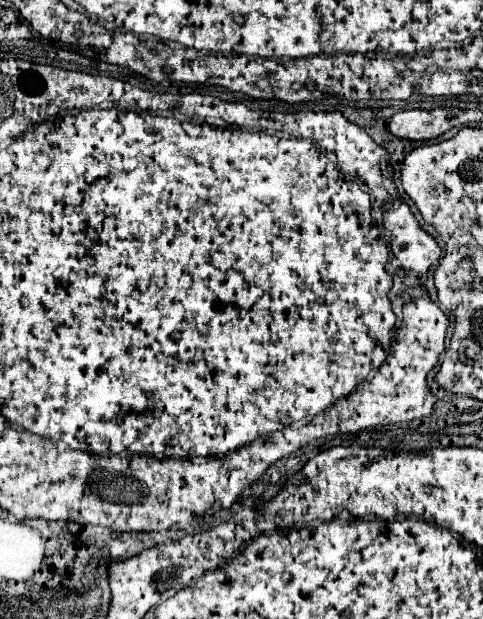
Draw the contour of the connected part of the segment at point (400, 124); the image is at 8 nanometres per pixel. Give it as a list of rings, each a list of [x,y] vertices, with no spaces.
[[[443,108],[435,110],[407,110],[407,112],[397,112],[395,116],[389,118],[387,128],[391,134],[415,142],[423,140],[433,140],[441,136],[443,132],[449,130],[449,126],[443,126]]]

